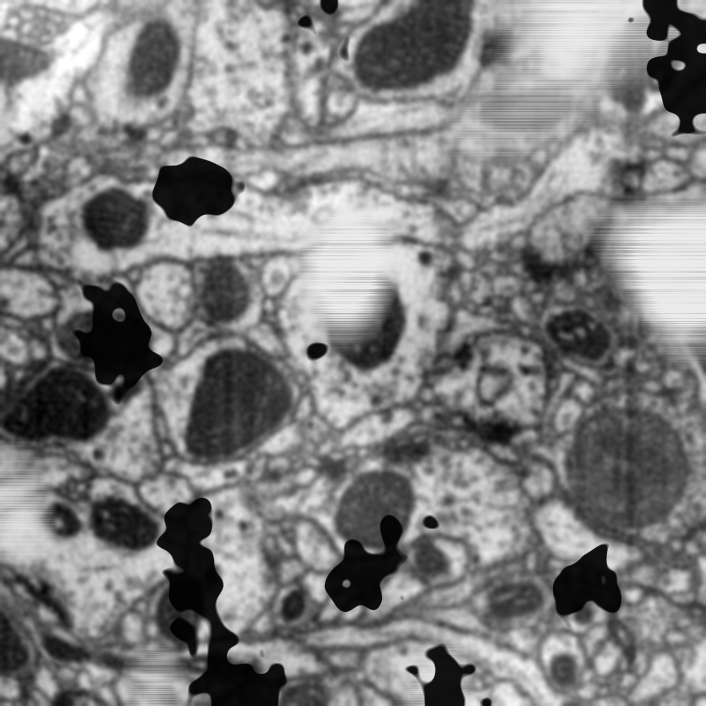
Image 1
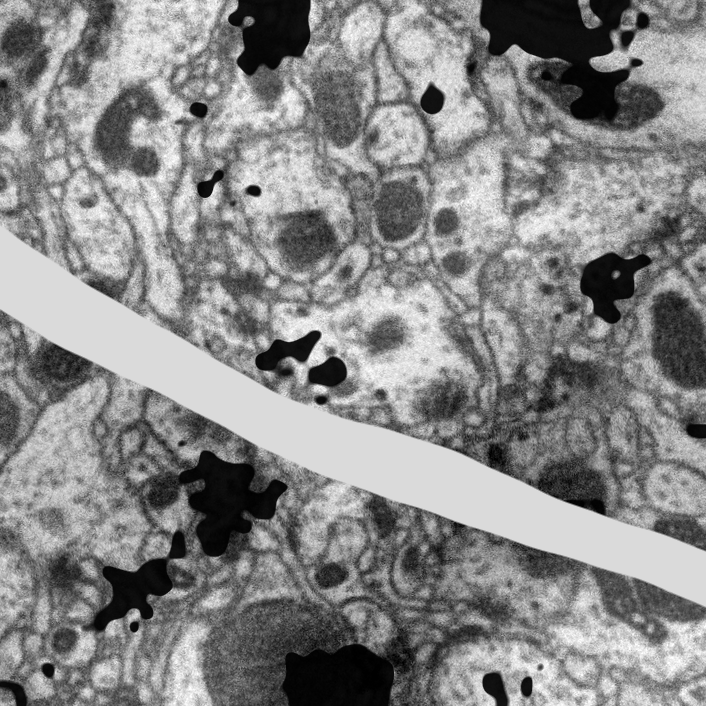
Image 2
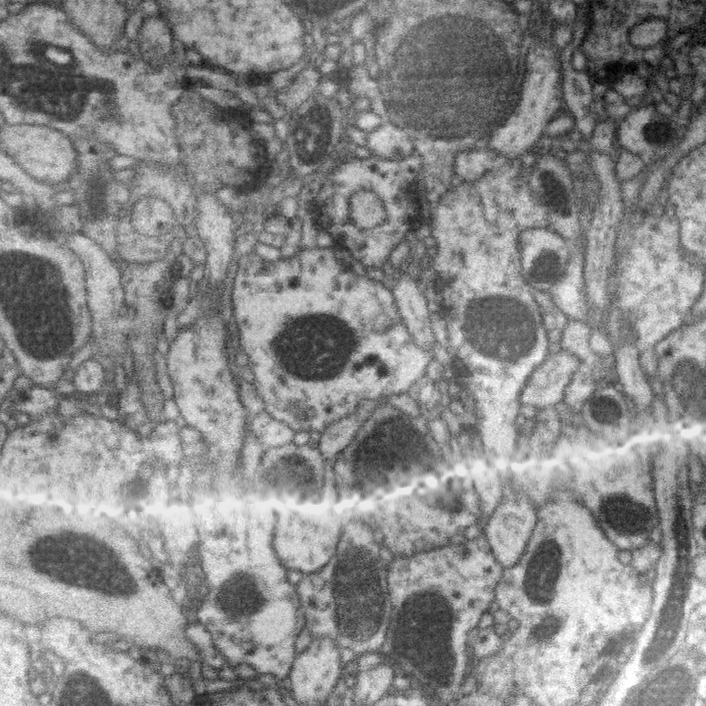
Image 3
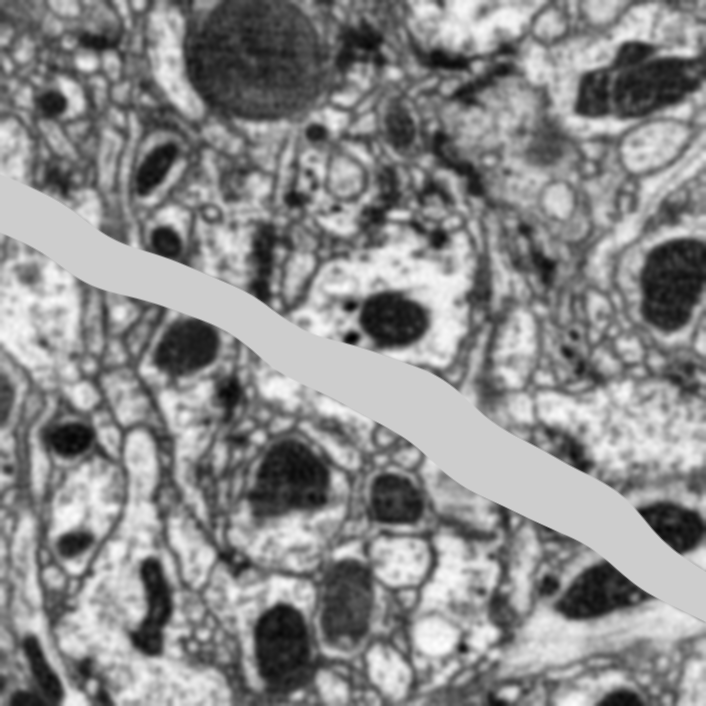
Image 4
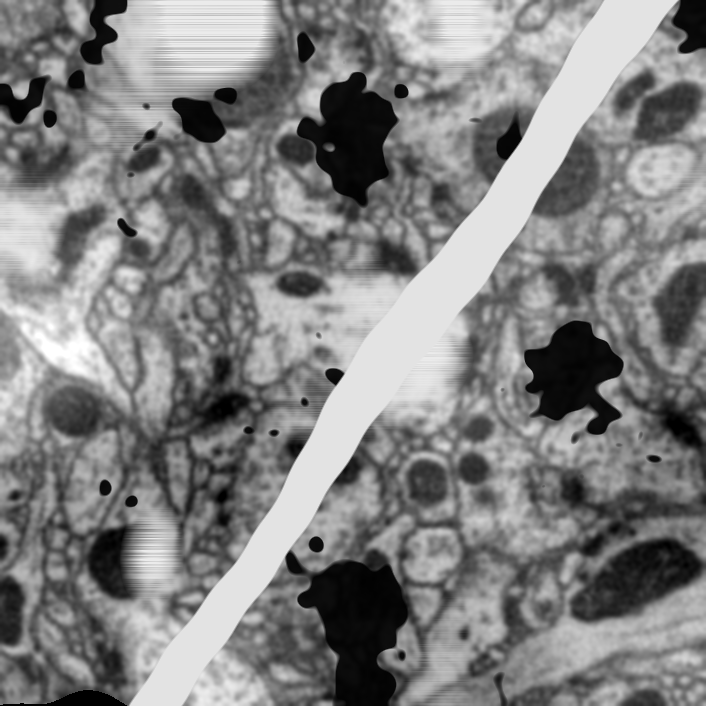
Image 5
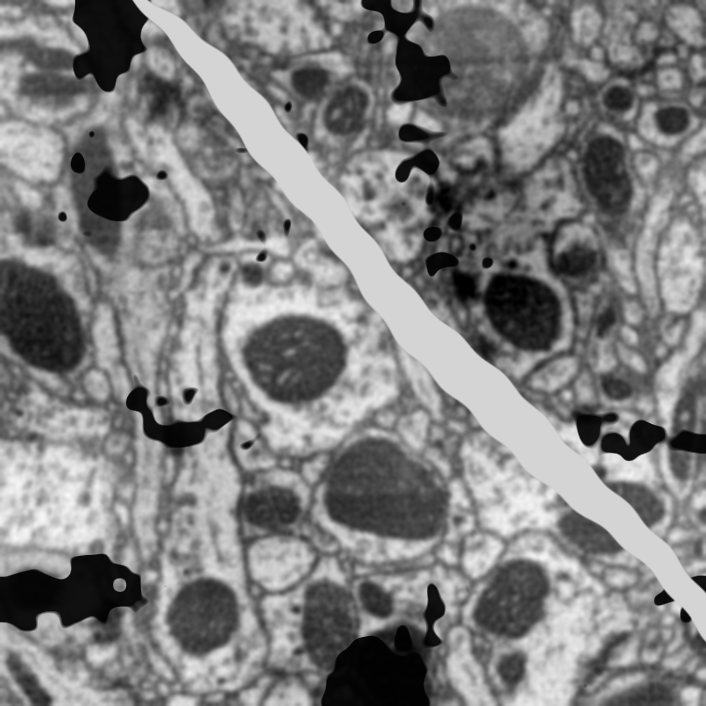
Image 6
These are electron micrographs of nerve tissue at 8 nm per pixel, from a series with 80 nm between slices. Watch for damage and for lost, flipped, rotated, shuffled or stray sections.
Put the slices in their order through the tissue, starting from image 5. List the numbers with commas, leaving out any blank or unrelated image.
5, 2, 4, 3, 1, 6

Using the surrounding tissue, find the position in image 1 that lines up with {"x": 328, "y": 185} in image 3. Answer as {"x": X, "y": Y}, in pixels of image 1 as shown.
{"x": 522, "y": 343}

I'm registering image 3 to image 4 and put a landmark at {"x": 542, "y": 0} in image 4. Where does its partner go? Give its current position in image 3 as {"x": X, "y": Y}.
{"x": 159, "y": 10}

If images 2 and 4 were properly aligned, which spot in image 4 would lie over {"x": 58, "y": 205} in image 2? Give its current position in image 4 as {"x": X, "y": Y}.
{"x": 47, "y": 541}

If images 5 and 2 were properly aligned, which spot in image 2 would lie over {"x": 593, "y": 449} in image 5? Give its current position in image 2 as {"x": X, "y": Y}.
{"x": 575, "y": 217}

